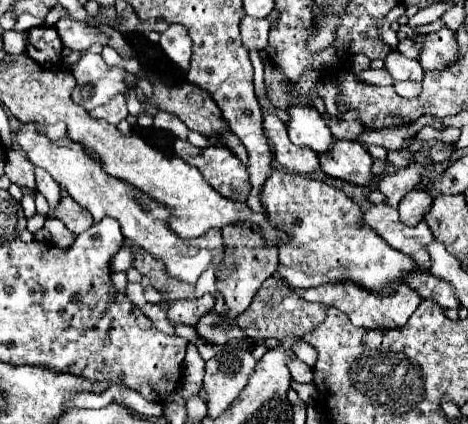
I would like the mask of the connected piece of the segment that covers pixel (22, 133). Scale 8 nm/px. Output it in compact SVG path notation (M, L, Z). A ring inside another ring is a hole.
M22 124L18 128L18 132L16 132L16 140L18 140L20 148L26 152L28 160L34 166L44 168L56 182L60 182L62 186L68 188L68 194L80 206L88 208L88 212L94 216L94 222L100 222L102 218L118 220L124 238L134 240L146 252L150 252L152 256L160 258L166 264L166 270L168 270L170 276L194 284L198 280L198 276L202 274L202 270L206 270L208 264L212 262L212 252L210 250L202 250L196 256L182 254L180 252L182 250L182 240L166 224L168 216L170 216L168 208L156 204L154 200L148 200L148 196L144 196L142 192L138 192L132 186L124 184L122 180L108 176L100 168L102 166L100 158L88 154L86 148L80 142L74 142L70 138L50 140L48 136L40 134L34 124Z

